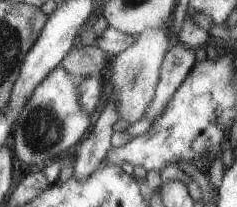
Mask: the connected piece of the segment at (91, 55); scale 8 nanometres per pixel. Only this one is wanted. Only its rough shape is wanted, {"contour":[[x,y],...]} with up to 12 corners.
{"contour":[[98,46],[68,52],[61,66],[79,79],[97,77],[108,59]]}

